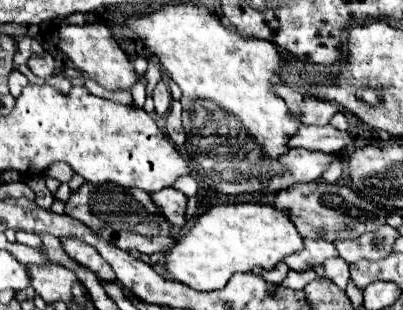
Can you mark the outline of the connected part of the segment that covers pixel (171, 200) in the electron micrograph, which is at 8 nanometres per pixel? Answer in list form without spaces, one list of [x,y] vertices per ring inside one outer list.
[[[162,188],[160,192],[152,194],[152,200],[162,206],[162,214],[174,226],[186,226],[186,196],[176,188]]]

